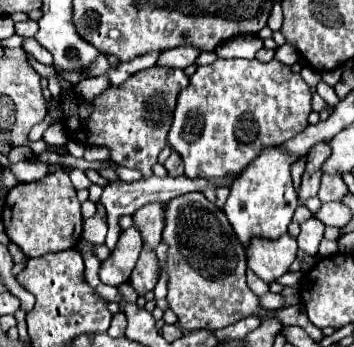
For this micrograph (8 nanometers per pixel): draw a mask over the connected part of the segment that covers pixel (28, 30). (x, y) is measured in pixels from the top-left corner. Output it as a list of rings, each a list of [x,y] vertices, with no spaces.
[[[34,20],[16,22],[16,34],[18,34],[18,36],[28,38],[28,36],[36,36],[36,32],[38,32],[38,22],[34,22]]]

